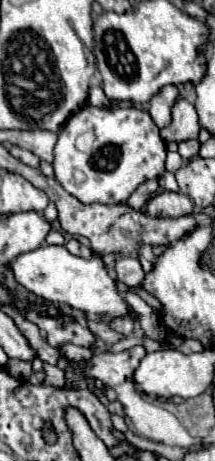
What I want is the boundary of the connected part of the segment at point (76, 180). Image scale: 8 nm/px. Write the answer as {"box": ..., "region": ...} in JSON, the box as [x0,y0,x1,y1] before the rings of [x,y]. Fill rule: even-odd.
{"box":[53,105,167,205],"region":[[[85,105],[75,115],[71,115],[63,127],[59,129],[59,139],[55,145],[55,159],[53,169],[57,181],[63,185],[63,189],[79,199],[83,205],[93,203],[125,203],[127,197],[147,179],[159,179],[165,173],[165,153],[167,147],[159,135],[157,125],[151,121],[149,113],[137,109],[137,107],[93,107]],[[81,135],[93,135],[93,143],[89,149],[77,149],[77,139]]]}

